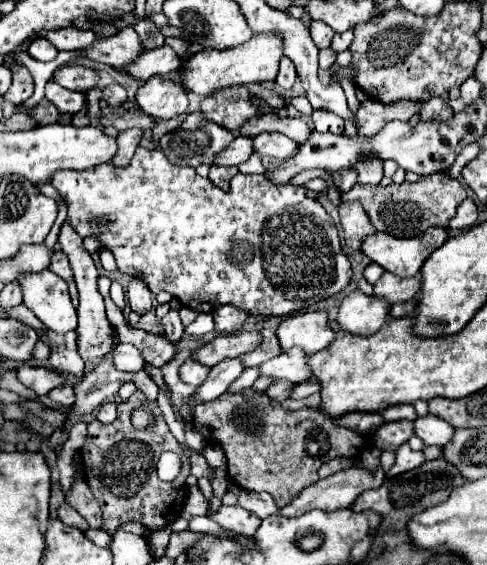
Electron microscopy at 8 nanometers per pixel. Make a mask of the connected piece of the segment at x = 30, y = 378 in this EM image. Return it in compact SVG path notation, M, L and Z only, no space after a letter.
M23 364L17 368L17 378L31 390L35 390L35 394L49 394L53 388L63 386L65 382L71 382L69 378L65 378L63 374L45 368L45 366L29 366Z

